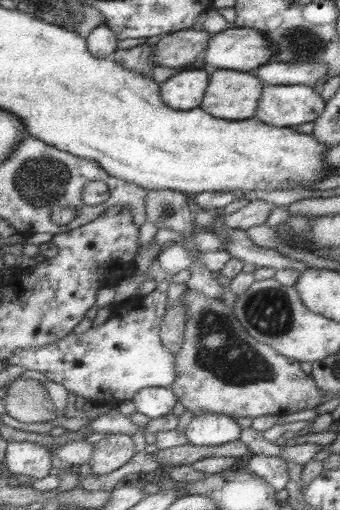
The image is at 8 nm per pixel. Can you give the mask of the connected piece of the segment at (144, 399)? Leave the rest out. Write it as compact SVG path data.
M160 386L143 387L132 398L136 410L149 418L159 418L173 413L177 404L177 395L170 389Z

